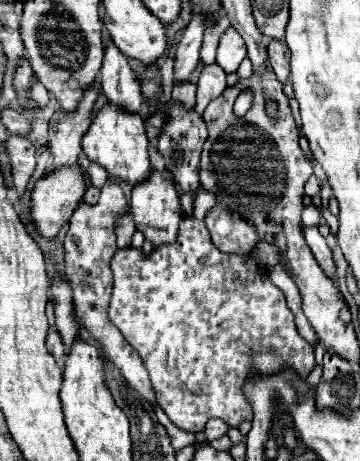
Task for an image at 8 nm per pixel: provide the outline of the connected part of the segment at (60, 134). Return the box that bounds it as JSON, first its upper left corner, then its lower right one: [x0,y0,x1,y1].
[50,86,100,170]

